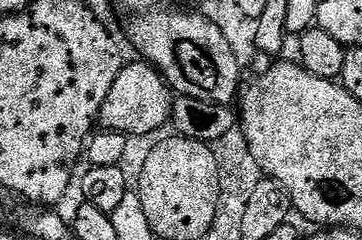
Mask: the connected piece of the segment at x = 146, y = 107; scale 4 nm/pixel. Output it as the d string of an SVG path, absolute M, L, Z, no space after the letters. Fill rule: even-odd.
M136 61L122 66L115 85L111 85L111 93L107 93L107 101L101 107L100 126L106 131L118 131L130 137L149 135L160 129L164 123L170 122L173 113L174 92L170 91L155 67L144 61Z

